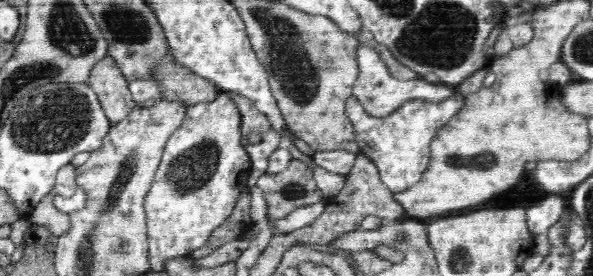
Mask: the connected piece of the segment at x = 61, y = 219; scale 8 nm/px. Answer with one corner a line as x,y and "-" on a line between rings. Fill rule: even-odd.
51,190
35,206
29,221
36,226
45,226
52,234
59,236
66,234
71,229
70,217
66,212
59,211
53,205
57,194

